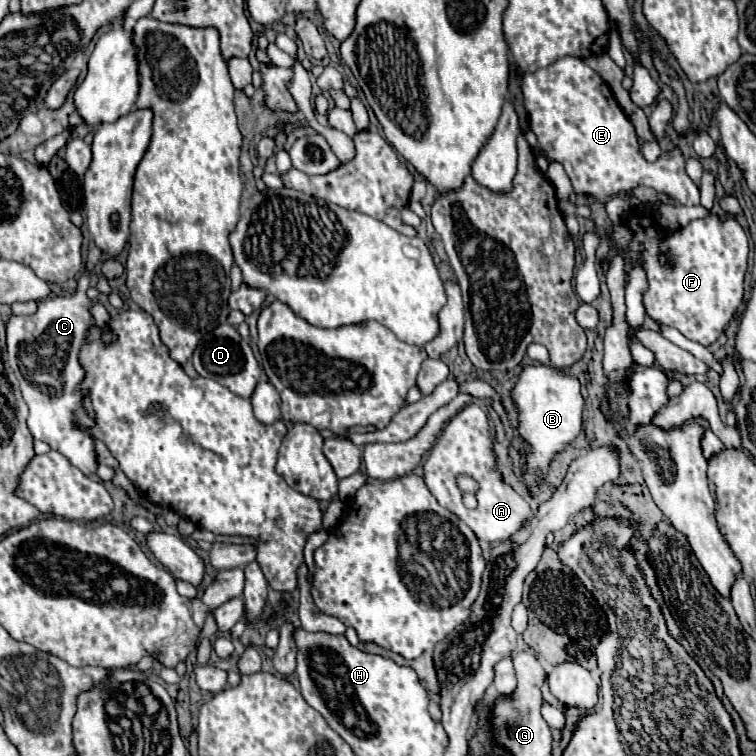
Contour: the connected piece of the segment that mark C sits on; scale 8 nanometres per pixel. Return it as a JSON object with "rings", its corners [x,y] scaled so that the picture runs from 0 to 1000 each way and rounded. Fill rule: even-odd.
{"rings":[[[118,365],[104,368],[99,389],[89,394],[60,394],[44,418],[15,418],[9,426],[9,463],[12,481],[25,503],[30,529],[38,537],[38,569],[44,579],[62,585],[70,595],[78,595],[97,616],[112,630],[123,630],[128,622],[126,579],[120,574],[123,556],[110,540],[110,524],[104,516],[112,487],[104,479],[107,458],[112,458],[112,442],[118,431],[126,431],[120,415],[120,397],[115,394]]]}

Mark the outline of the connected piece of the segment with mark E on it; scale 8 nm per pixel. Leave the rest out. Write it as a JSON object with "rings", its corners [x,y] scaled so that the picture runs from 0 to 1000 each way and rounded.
{"rings":[[[742,77],[734,85],[692,101],[689,119],[700,148],[700,167],[713,193],[729,214],[739,214],[761,257],[782,259],[803,270],[816,257],[829,257],[843,246],[861,246],[906,272],[925,270],[926,253],[906,228],[906,212],[890,198],[869,214],[856,214],[845,198],[845,185],[835,159],[816,138],[803,108],[766,77]]]}

